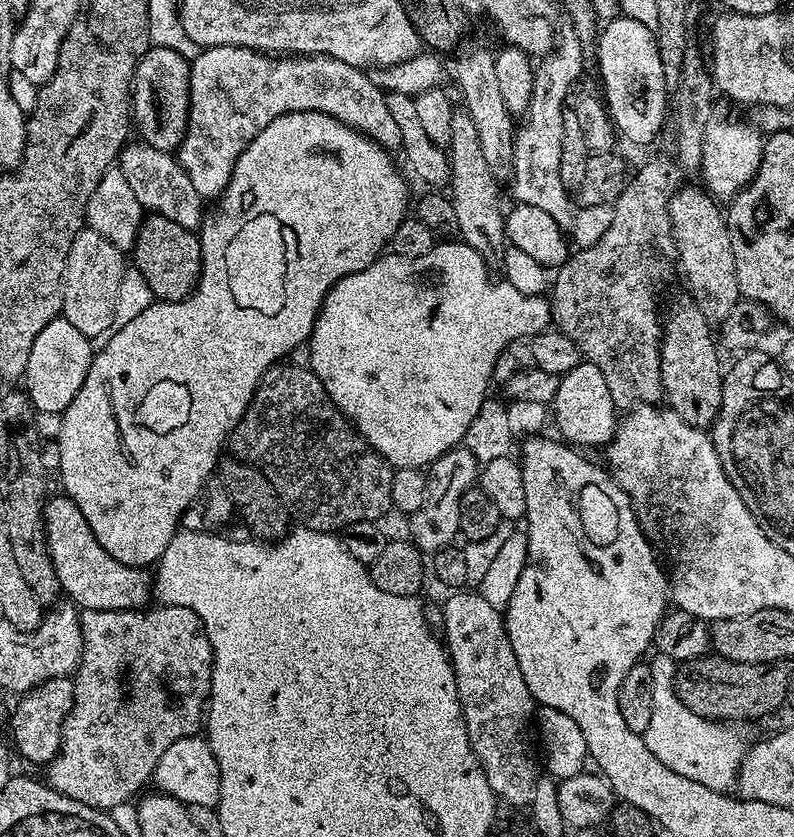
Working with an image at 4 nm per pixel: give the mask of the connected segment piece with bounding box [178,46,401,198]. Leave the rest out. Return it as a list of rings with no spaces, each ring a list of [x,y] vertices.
[[[218,46],[197,51],[191,57],[188,71],[190,78],[188,127],[178,149],[178,159],[190,182],[194,182],[194,190],[198,190],[202,198],[223,196],[244,147],[263,128],[270,126],[274,118],[282,118],[282,114],[291,112],[321,112],[350,126],[355,132],[370,137],[375,144],[381,144],[389,150],[399,149],[400,131],[390,114],[390,106],[386,106],[385,89],[380,89],[368,76],[371,75],[367,71],[350,66],[346,62],[338,62],[329,56],[284,54],[277,58],[272,54],[238,46]]]

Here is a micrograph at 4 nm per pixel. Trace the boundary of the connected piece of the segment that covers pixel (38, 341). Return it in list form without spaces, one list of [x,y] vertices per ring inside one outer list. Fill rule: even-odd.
[[[57,318],[34,338],[34,346],[30,346],[30,358],[23,374],[28,380],[26,391],[35,411],[54,411],[63,414],[66,406],[74,402],[74,394],[82,390],[82,382],[86,382],[86,374],[92,365],[94,349],[89,337],[78,330],[71,322]]]

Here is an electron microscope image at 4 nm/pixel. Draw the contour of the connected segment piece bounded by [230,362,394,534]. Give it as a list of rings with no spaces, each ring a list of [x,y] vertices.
[[[281,362],[276,364],[270,370],[266,370],[266,374],[260,379],[260,385],[256,388],[256,393],[251,402],[248,403],[246,414],[242,416],[238,422],[238,426],[234,426],[230,437],[230,448],[232,444],[231,455],[235,459],[246,462],[250,466],[254,466],[264,475],[267,480],[274,486],[274,490],[285,505],[290,509],[291,515],[296,516],[303,527],[314,530],[315,532],[331,532],[339,533],[346,530],[350,525],[357,524],[363,520],[379,521],[379,516],[384,516],[390,512],[392,508],[392,499],[390,498],[390,484],[392,482],[393,467],[386,460],[381,460],[380,455],[372,449],[366,442],[366,438],[361,432],[356,431],[355,427],[350,423],[348,417],[343,416],[336,409],[336,404],[326,394],[326,390],[322,386],[322,382],[312,372],[311,367],[303,366],[299,368],[296,364],[288,364],[292,362]]]

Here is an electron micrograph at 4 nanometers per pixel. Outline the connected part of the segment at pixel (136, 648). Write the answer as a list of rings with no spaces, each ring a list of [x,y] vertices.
[[[165,604],[155,607],[149,607],[147,610],[129,610],[127,612],[85,608],[79,613],[82,648],[80,662],[74,671],[75,678],[72,680],[74,698],[72,699],[72,708],[69,710],[68,717],[64,720],[64,725],[62,726],[60,754],[55,756],[46,766],[46,772],[48,772],[46,783],[54,791],[61,792],[62,795],[74,798],[91,808],[111,810],[111,808],[119,804],[129,803],[133,799],[131,796],[147,780],[149,783],[150,777],[155,773],[158,758],[162,758],[162,754],[166,754],[166,746],[174,746],[174,742],[178,742],[182,738],[190,738],[197,735],[206,720],[208,697],[212,694],[212,647],[210,646],[210,638],[204,629],[204,624],[198,618],[198,614],[194,614],[194,610],[190,610],[186,606]]]

